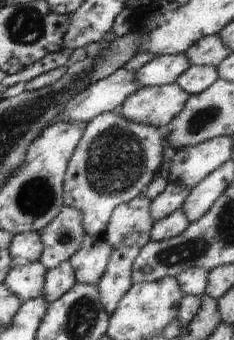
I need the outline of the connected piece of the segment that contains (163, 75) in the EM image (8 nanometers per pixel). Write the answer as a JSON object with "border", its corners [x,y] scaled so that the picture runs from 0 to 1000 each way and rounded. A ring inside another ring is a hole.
{"border":[[[791,159],[688,162],[573,215],[598,256],[675,256],[739,247],[816,191]]]}

